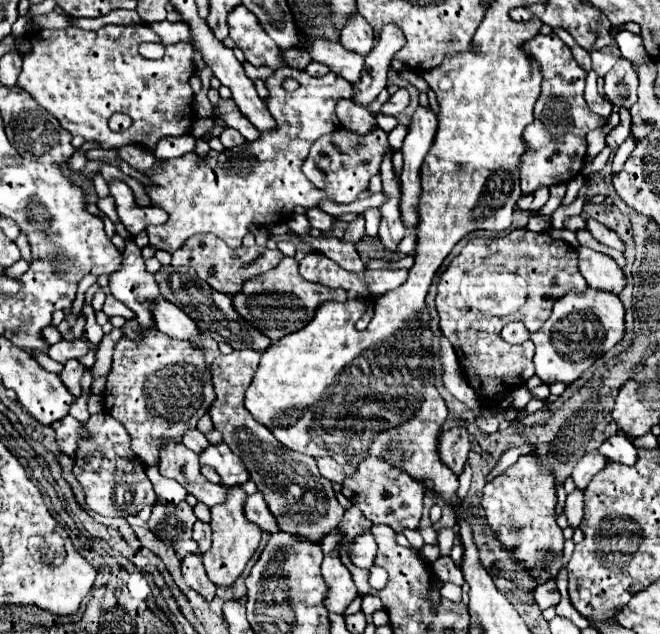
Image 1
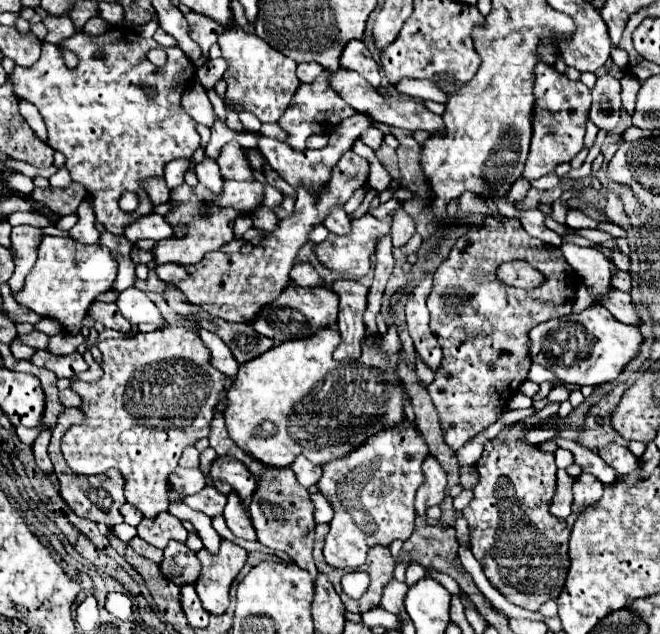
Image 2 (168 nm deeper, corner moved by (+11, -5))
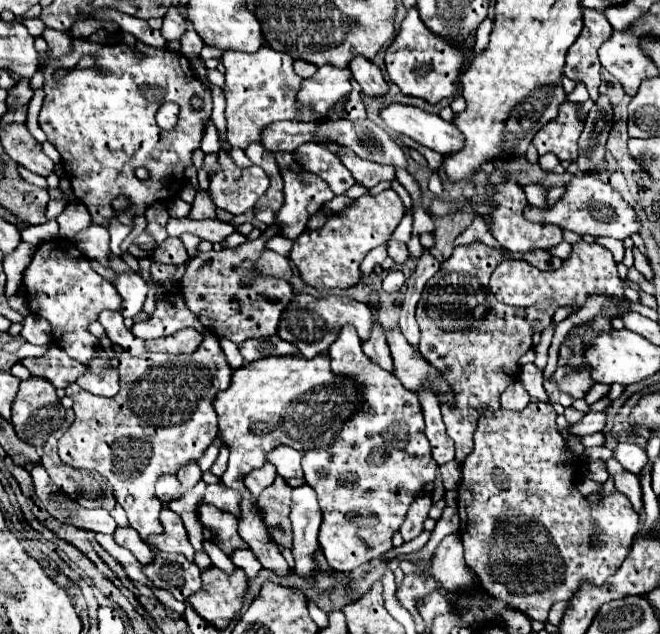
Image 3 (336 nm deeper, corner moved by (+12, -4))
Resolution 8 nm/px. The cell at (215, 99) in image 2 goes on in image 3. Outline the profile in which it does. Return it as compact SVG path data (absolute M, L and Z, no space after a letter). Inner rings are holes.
M222 150L218 158L222 172L214 174L210 178L208 194L216 208L228 210L232 214L242 214L250 210L260 194L270 184L268 174L258 166L258 168L238 168L232 158Z

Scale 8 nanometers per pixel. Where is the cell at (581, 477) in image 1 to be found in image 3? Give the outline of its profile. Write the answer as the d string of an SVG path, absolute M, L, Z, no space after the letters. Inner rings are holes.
M608 460L606 462L606 468L608 468L608 474L614 478L616 482L616 488L620 492L624 492L628 496L628 500L632 502L634 510L640 514L642 512L642 488L640 488L640 478L628 470L624 470L620 466L620 462L616 460Z

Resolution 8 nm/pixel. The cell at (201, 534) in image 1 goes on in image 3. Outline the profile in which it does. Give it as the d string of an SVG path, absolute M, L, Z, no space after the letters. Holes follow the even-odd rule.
M154 550L154 560L142 566L142 572L156 588L168 590L176 600L186 600L202 586L198 566L180 554Z

